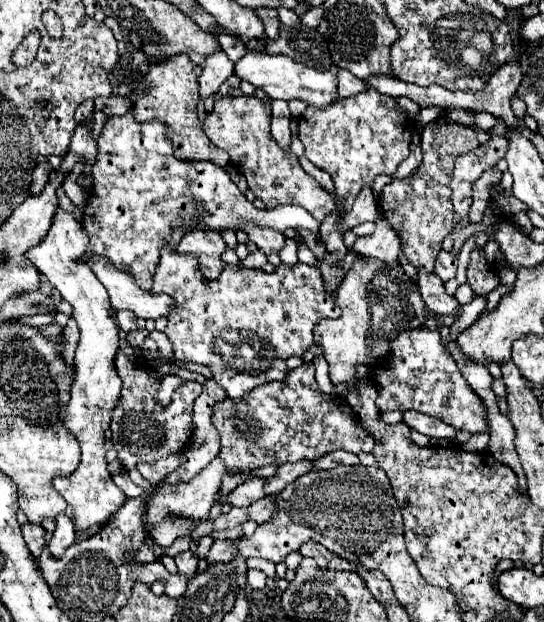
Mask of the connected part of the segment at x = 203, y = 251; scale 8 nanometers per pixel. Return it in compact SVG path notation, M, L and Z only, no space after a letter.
M192 229L192 233L186 233L176 247L178 253L192 253L198 257L198 269L208 281L216 279L216 273L226 267L226 263L222 261L222 253L226 249L228 245L224 243L222 235L208 229Z

